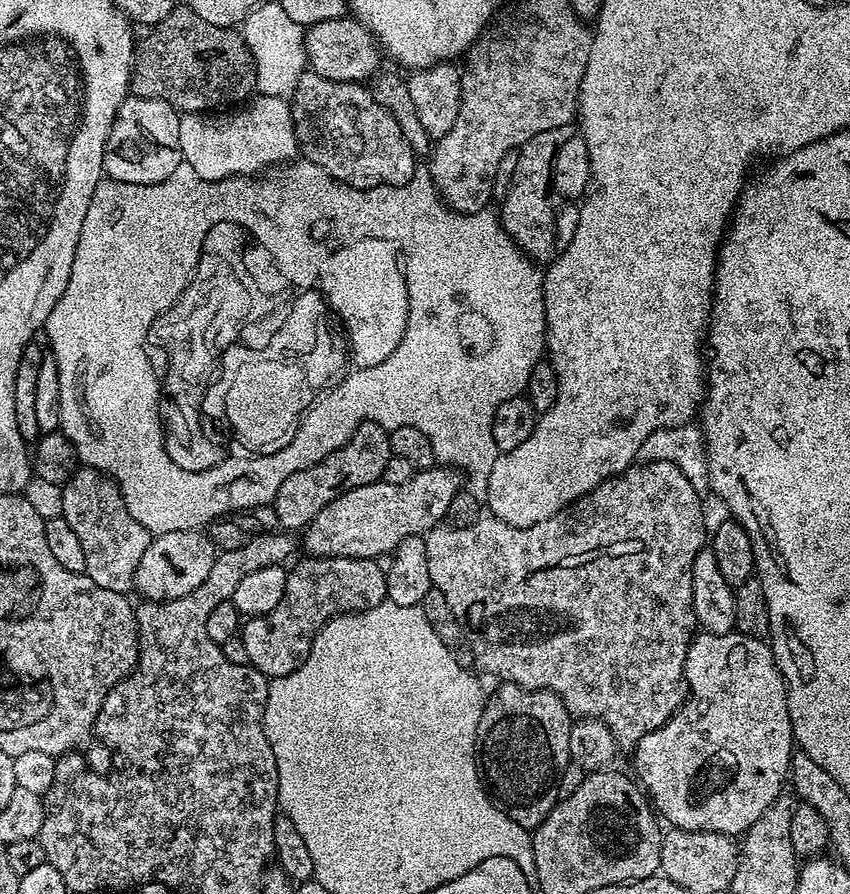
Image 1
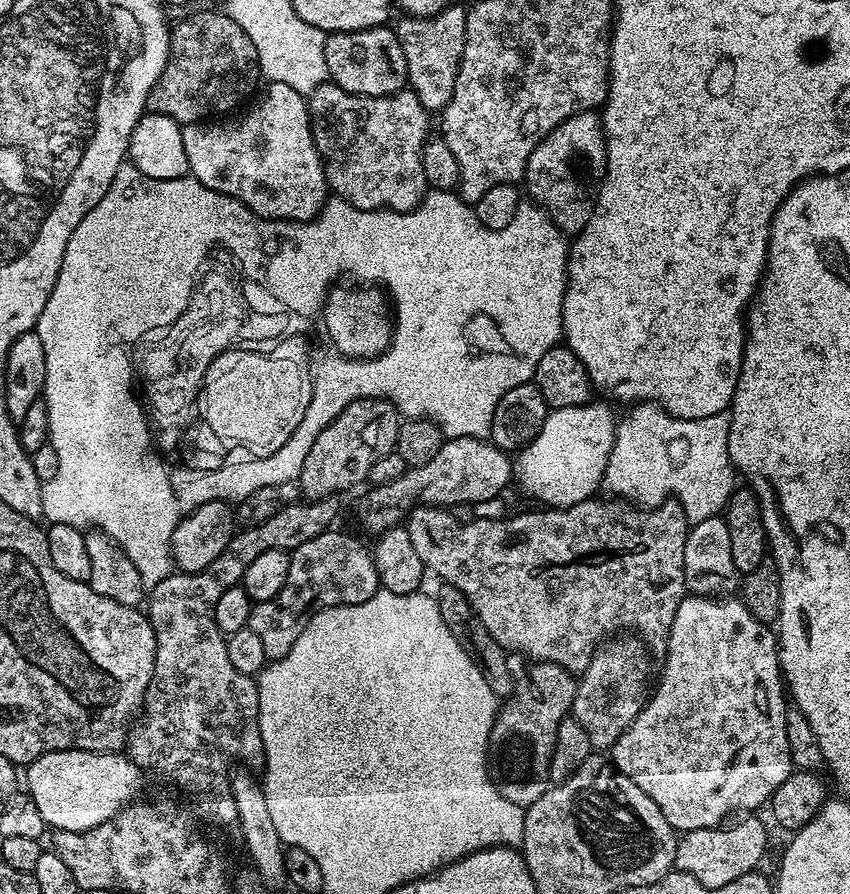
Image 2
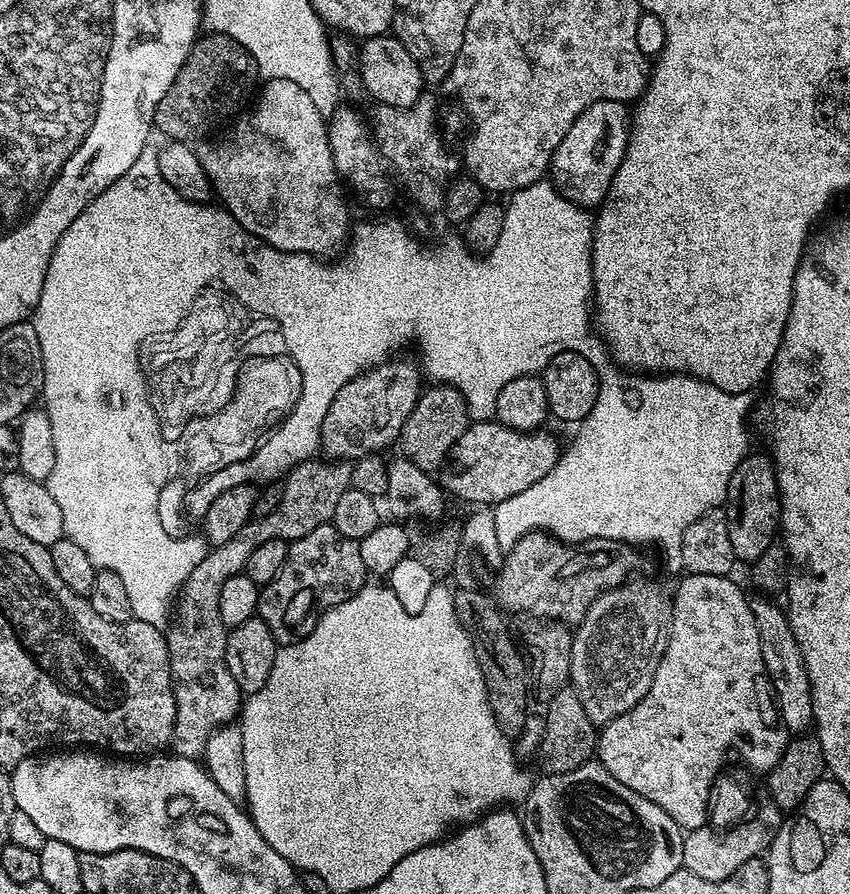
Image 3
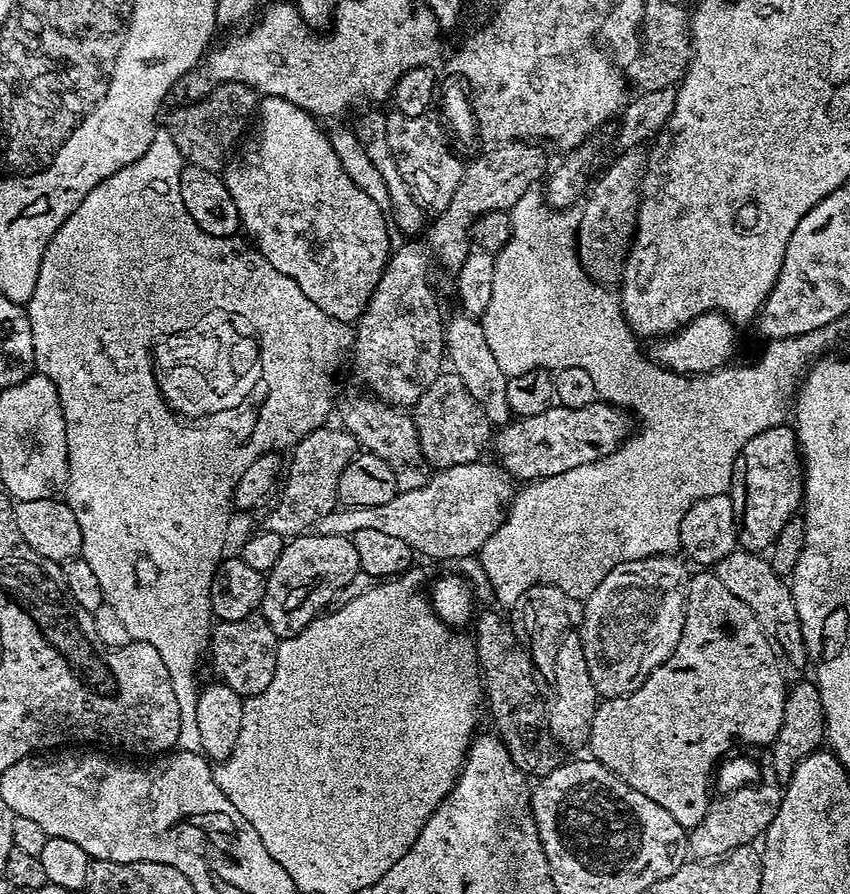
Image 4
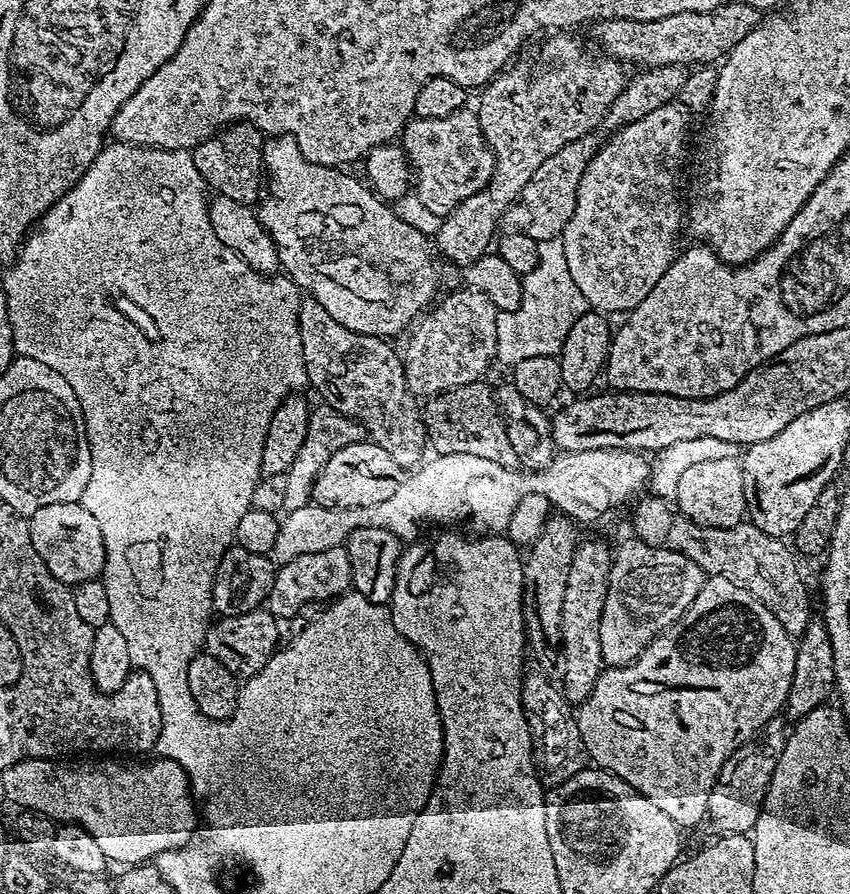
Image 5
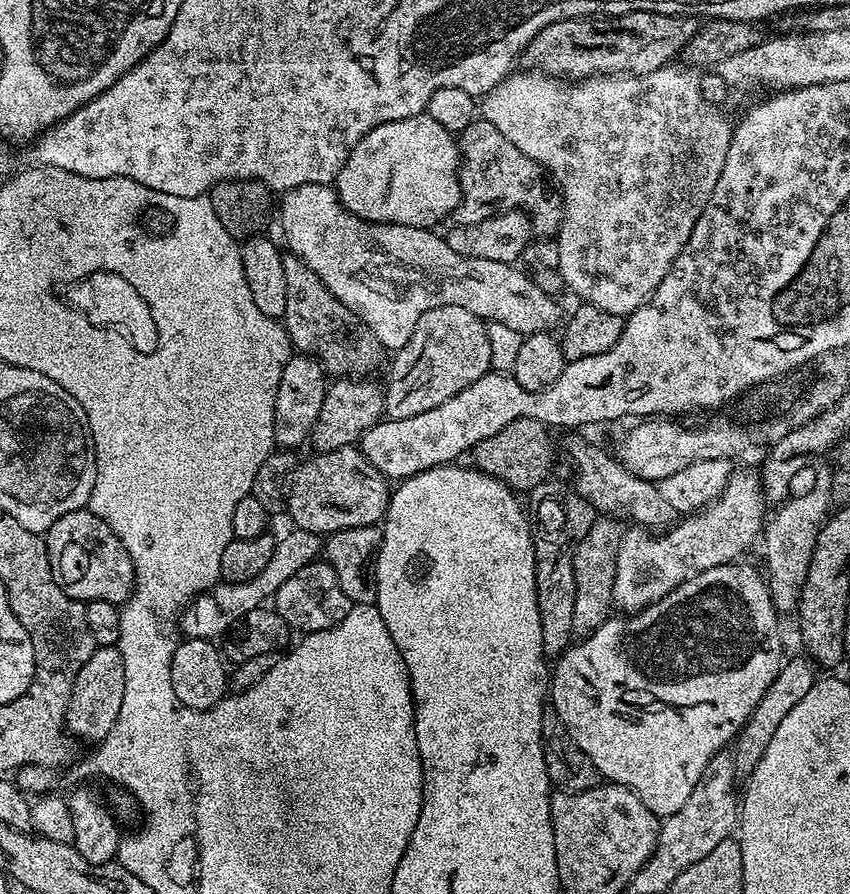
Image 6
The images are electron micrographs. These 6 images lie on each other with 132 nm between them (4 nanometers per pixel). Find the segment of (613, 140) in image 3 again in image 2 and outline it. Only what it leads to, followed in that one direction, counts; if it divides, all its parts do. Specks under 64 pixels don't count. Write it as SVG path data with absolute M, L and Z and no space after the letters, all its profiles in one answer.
M599 111L579 112L566 122L554 126L546 138L534 146L526 162L522 181L523 187L533 201L545 208L548 215L565 234L581 232L592 213L593 201L584 197L584 184L576 173L575 164L585 160L596 174L603 173L606 163L606 142L604 141L604 121Z

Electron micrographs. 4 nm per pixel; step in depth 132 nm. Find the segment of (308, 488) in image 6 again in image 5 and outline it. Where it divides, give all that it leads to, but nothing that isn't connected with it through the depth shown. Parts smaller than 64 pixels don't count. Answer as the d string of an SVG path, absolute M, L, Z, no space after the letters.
M361 442L342 446L322 466L318 478L312 487L311 503L323 508L350 510L356 506L378 506L378 502L386 502L386 498L394 495L402 479L402 470L382 446L371 442Z

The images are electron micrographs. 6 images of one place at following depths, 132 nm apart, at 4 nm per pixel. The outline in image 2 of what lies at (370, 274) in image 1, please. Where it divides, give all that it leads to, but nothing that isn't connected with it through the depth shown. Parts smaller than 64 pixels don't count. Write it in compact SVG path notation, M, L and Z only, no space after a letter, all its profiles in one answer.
M333 287L324 301L323 320L325 335L328 337L329 343L334 344L335 348L333 349L339 355L348 359L371 360L380 356L391 344L394 327L392 310L387 297L384 298L382 295L370 290L344 290L340 287Z

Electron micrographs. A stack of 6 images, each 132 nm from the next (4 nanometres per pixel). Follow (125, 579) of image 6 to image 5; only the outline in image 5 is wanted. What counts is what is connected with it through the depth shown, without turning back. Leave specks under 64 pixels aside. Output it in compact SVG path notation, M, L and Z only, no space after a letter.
M54 502L54 506L42 506L42 510L34 510L34 514L27 517L27 522L30 542L54 578L75 586L97 579L103 573L106 548L102 542L102 530L98 530L98 522L94 522L83 503Z

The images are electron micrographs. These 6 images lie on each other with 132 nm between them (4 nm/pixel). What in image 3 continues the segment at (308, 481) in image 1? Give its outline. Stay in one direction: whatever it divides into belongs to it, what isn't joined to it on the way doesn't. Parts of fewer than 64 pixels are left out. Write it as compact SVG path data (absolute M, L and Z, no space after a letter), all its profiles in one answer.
M389 358L382 364L376 364L360 376L356 376L338 394L334 394L334 402L330 402L330 410L326 410L326 418L322 422L320 431L319 451L329 460L343 460L355 462L363 456L383 453L383 448L388 448L397 443L400 438L400 431L410 418L410 410L418 402L422 391L422 372L415 363L408 360L396 360L400 358Z

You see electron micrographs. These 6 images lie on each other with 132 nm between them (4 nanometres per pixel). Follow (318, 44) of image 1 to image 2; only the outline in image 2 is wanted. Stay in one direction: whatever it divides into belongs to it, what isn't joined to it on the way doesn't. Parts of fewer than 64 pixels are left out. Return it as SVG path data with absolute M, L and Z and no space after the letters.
M391 27L334 32L325 35L328 80L359 96L392 96L405 91L408 83L406 57Z

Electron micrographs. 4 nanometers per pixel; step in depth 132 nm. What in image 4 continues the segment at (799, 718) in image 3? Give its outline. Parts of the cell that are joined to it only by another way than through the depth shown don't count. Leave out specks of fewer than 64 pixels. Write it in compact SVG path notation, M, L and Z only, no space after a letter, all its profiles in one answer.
M743 550L731 552L715 564L714 574L718 582L722 582L722 586L726 586L730 594L734 594L734 598L742 598L742 602L750 606L750 614L758 618L758 626L762 626L766 638L776 649L789 673L800 672L804 667L809 667L806 642L802 638L802 622L798 622L792 589L789 581L779 576L770 566L767 555Z

